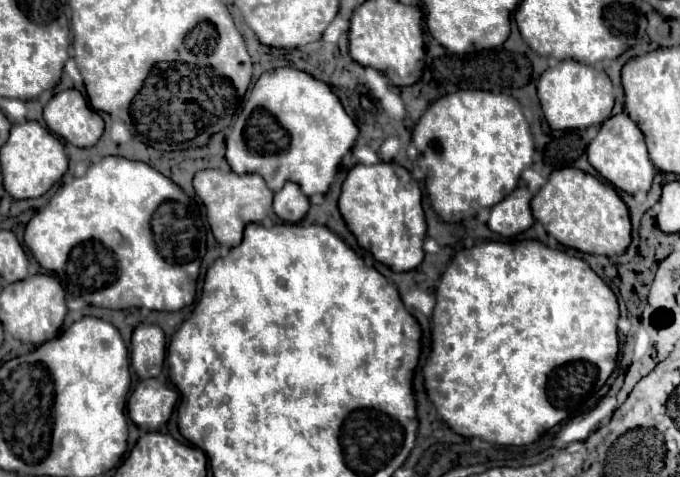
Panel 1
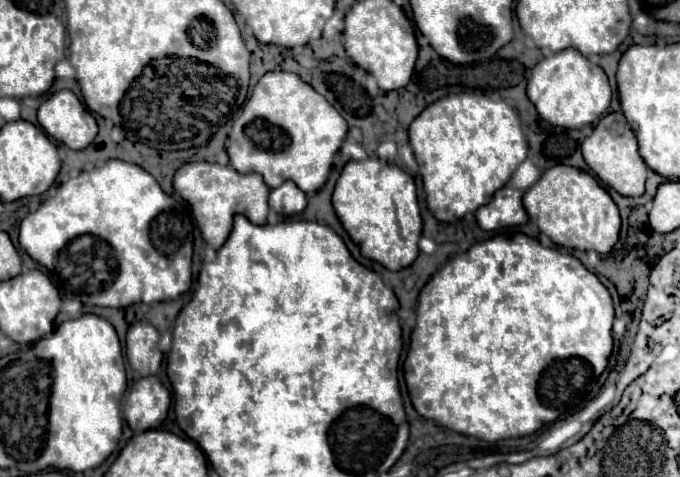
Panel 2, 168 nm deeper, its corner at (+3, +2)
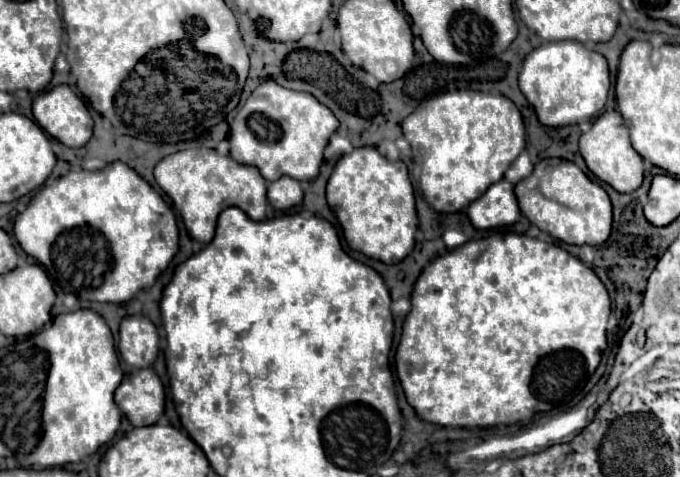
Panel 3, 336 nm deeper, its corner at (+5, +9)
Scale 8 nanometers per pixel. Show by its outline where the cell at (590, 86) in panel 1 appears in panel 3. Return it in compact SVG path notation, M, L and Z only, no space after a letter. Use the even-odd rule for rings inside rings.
M549 42L535 48L523 62L519 88L535 108L537 118L545 126L569 126L591 120L603 110L609 92L607 60L587 50L581 42Z

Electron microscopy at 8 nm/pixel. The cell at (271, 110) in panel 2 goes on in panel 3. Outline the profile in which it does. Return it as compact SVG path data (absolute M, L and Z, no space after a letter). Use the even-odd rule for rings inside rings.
M267 78L253 90L231 124L231 158L259 168L269 182L281 176L313 180L319 174L323 150L337 128L337 116L313 94L283 88L273 78Z

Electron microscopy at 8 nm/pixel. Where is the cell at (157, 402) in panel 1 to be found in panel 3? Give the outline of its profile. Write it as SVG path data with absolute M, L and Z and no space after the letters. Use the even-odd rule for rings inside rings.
M143 368L127 376L115 390L115 402L133 426L151 426L165 408L165 390L153 368Z

